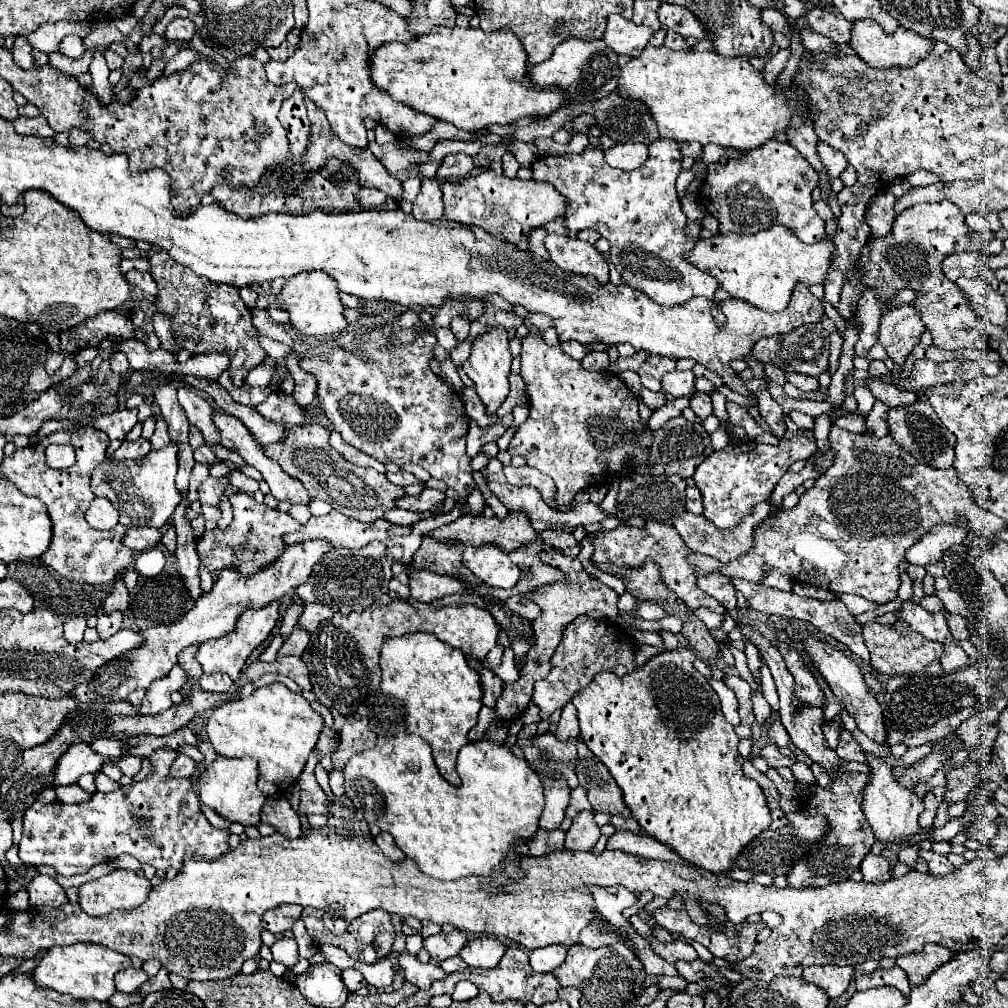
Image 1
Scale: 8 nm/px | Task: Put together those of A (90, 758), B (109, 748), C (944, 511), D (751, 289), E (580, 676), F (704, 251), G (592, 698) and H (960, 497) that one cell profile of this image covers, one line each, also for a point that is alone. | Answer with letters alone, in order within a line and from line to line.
A
B
C H
D F
E
G

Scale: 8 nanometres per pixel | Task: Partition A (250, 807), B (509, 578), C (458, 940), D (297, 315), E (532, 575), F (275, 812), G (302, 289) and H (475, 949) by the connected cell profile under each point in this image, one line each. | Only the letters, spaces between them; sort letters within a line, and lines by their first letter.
A
B
C
D G
E
F
H

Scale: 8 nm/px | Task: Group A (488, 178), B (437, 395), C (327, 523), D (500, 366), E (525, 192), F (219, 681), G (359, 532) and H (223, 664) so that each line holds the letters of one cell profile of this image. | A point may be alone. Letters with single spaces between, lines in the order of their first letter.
A E
B
C G
D
F
H

